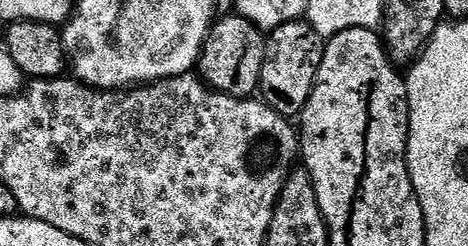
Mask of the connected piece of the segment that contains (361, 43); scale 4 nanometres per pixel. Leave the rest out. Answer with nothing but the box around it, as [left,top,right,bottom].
[301,28,405,217]

